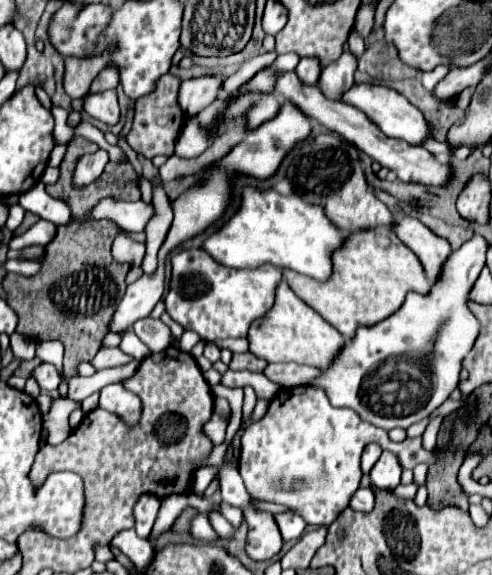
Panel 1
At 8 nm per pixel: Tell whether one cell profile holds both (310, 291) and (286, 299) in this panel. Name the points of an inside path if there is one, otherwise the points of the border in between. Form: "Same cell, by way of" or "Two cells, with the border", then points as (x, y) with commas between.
Two cells, with the border (285, 279), (289, 287), (295, 292), (295, 295), (307, 303), (309, 307), (315, 309), (348, 342)

